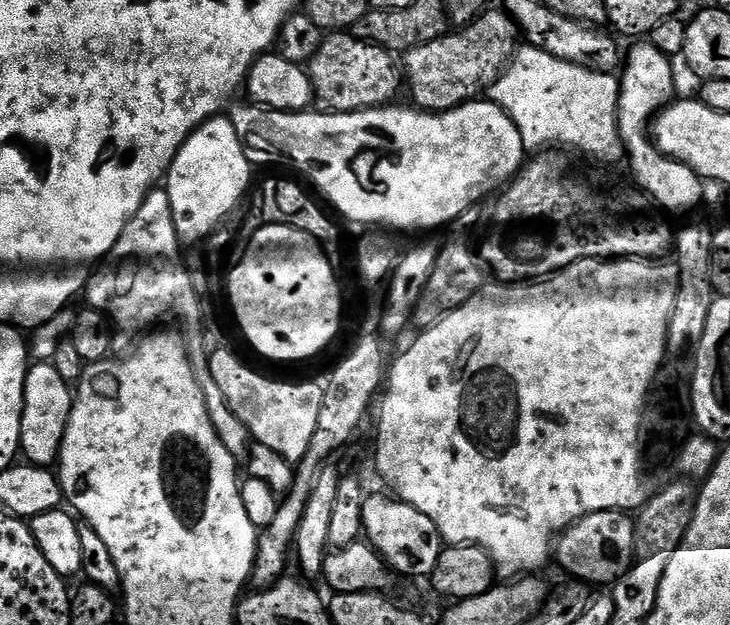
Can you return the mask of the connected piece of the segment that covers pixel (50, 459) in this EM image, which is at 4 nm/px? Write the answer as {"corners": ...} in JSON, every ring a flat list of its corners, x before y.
{"corners":[[36,362,29,367,24,383,24,413,20,427,20,452,27,463,52,466,59,461,73,399,73,389,62,380,52,362]]}

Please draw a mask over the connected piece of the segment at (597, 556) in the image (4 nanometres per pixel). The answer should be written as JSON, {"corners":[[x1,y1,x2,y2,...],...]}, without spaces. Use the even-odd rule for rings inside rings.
{"corners":[[620,510,595,512,583,516,581,520,559,533,554,544,554,560,560,563,562,571,572,575,573,581,583,582,588,586,591,584,612,586,632,569,635,550,636,534,631,515]]}

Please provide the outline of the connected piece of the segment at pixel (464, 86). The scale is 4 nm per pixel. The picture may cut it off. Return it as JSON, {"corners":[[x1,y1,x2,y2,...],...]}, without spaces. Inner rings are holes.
{"corners":[[485,11,471,24,461,27,459,30,449,31,434,42,426,42,426,46,418,46,414,50,403,53,402,76,407,87,408,84,412,87,413,102,411,101,411,103,417,109,437,113,459,108,460,105,469,103,481,94,487,93,491,89,492,83,507,70,518,47,518,29,507,12,492,11]]}

